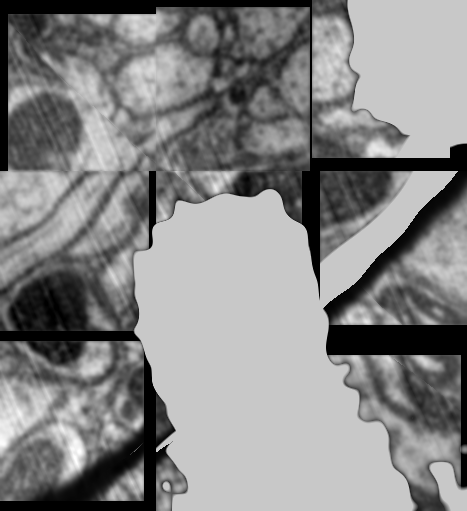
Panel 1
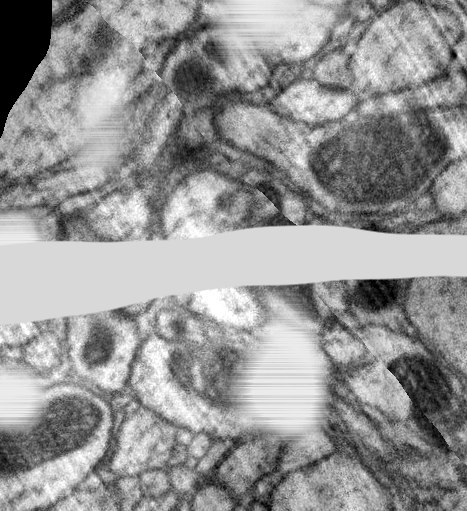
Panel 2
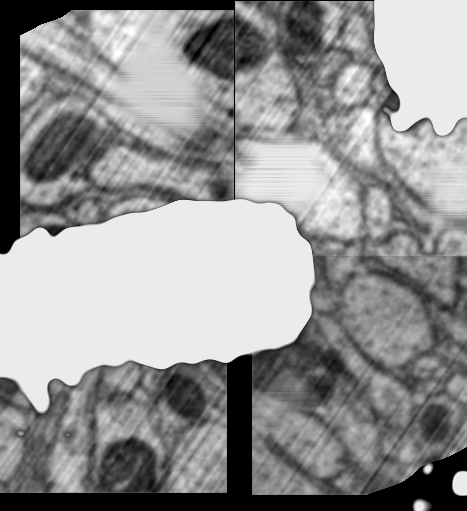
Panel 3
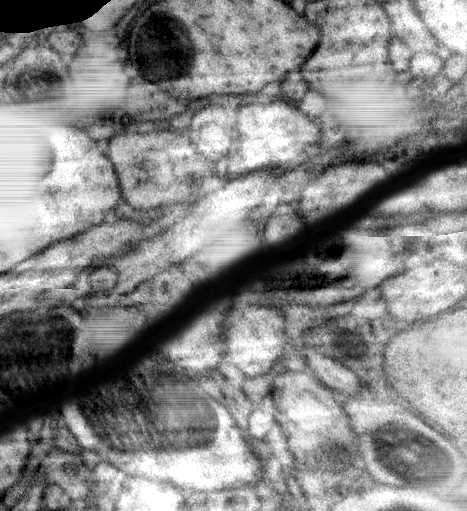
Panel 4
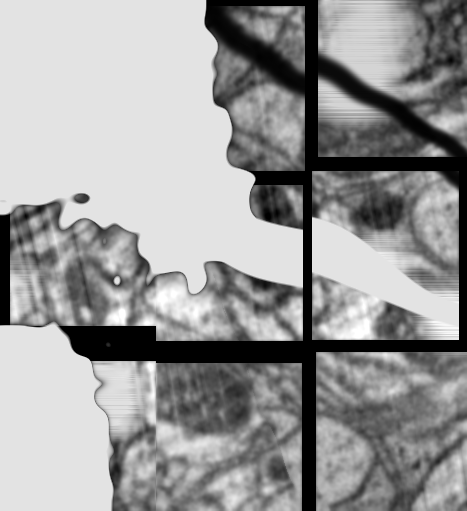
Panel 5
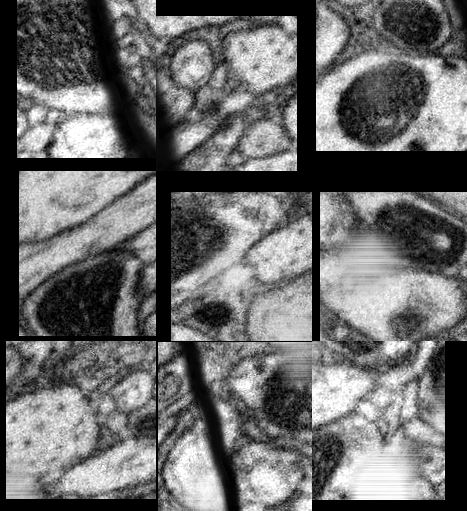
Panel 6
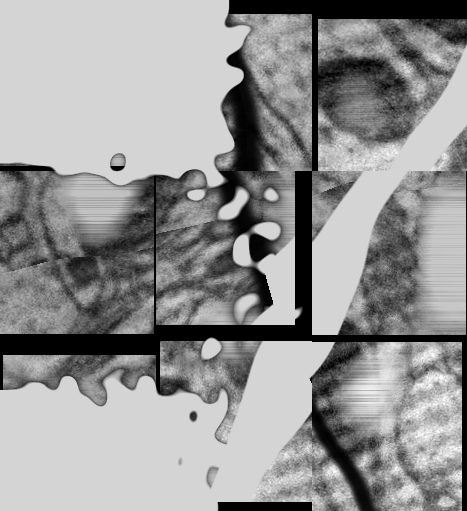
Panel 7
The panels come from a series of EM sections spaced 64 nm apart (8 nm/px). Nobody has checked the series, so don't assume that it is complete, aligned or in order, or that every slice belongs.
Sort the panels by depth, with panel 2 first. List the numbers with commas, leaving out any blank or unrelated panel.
2, 5, 3, 7, 1, 6, 4

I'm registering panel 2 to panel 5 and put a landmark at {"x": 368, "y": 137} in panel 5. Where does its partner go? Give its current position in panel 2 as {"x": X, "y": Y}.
{"x": 354, "y": 178}

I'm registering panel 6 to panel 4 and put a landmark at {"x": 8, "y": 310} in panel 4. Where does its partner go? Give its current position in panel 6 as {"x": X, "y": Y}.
{"x": 51, "y": 262}

